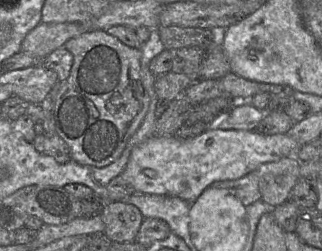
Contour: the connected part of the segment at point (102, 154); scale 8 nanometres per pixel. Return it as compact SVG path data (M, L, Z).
M94 30L68 40L64 46L73 56L70 74L60 83L53 117L55 132L69 147L71 160L81 165L103 168L122 155L129 139L143 123L150 100L141 79L141 49L130 48L106 31Z

